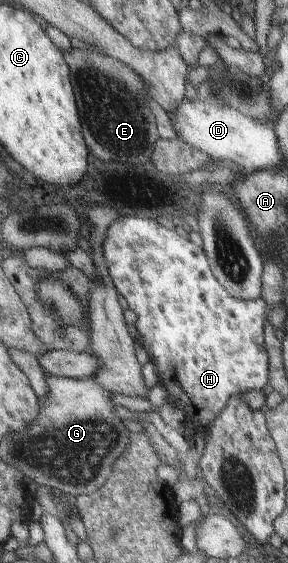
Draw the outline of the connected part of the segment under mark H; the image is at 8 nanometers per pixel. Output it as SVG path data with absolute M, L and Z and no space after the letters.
M119 217L109 225L104 243L102 244L102 253L104 254L105 264L116 288L116 292L121 294L127 303L131 312L135 313L137 319L134 326L140 339L140 344L144 348L148 361L155 366L156 380L158 384L163 386L168 394L170 404L179 408L184 414L184 435L190 443L191 437L194 436L193 431L197 431L200 427L211 425L213 420L224 410L225 403L231 395L238 393L247 395L251 391L268 390L268 358L263 342L263 323L266 319L267 308L264 302L257 296L253 300L242 301L233 298L220 284L213 278L207 259L205 258L202 248L190 242L188 238L184 238L181 234L177 234L174 229L161 226L153 219L145 219L139 217Z

